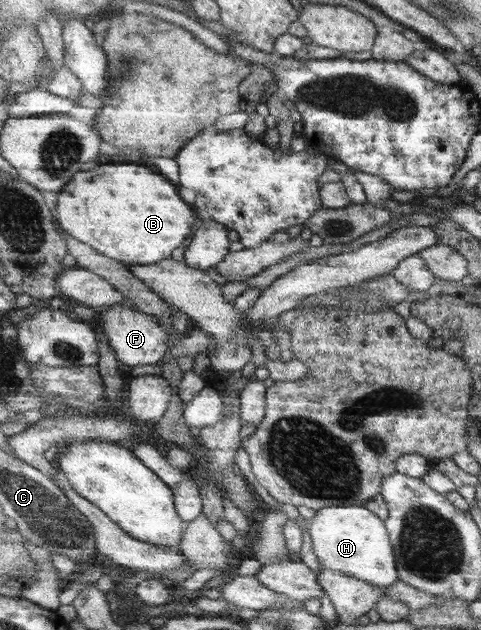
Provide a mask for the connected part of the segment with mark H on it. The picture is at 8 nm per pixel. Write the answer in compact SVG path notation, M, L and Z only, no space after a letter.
M331 506L316 512L310 520L309 535L313 551L320 564L370 582L378 587L390 587L400 578L395 548L386 521L366 506Z

